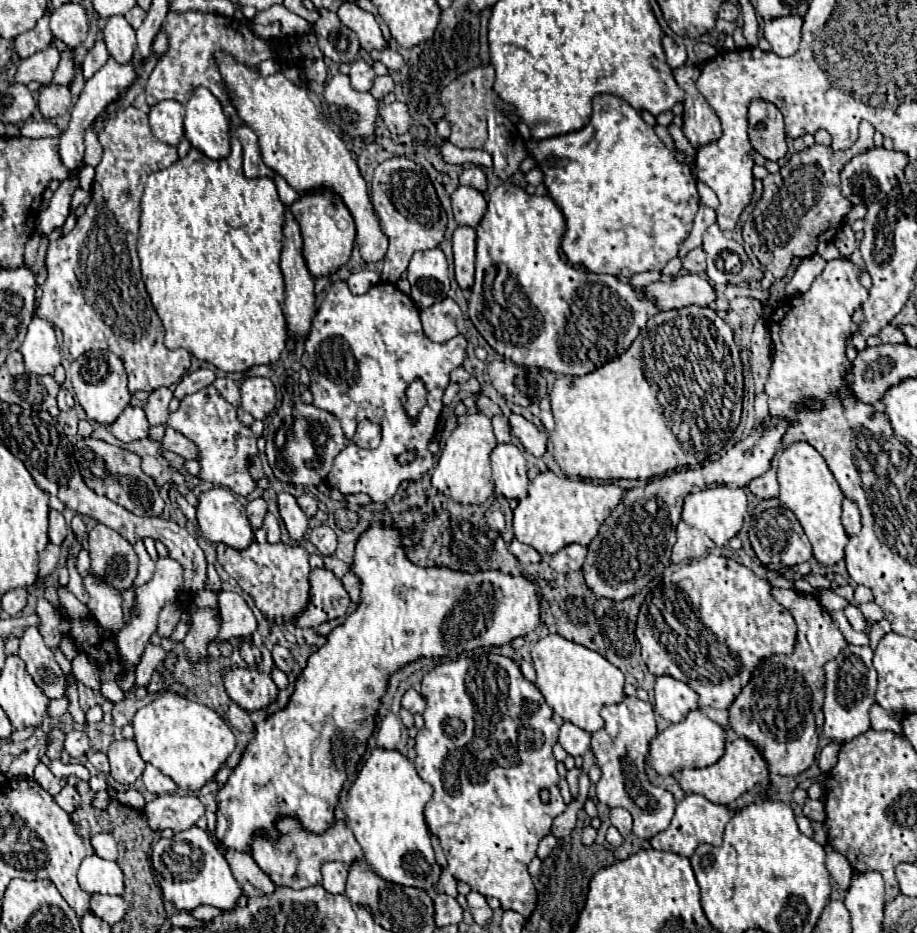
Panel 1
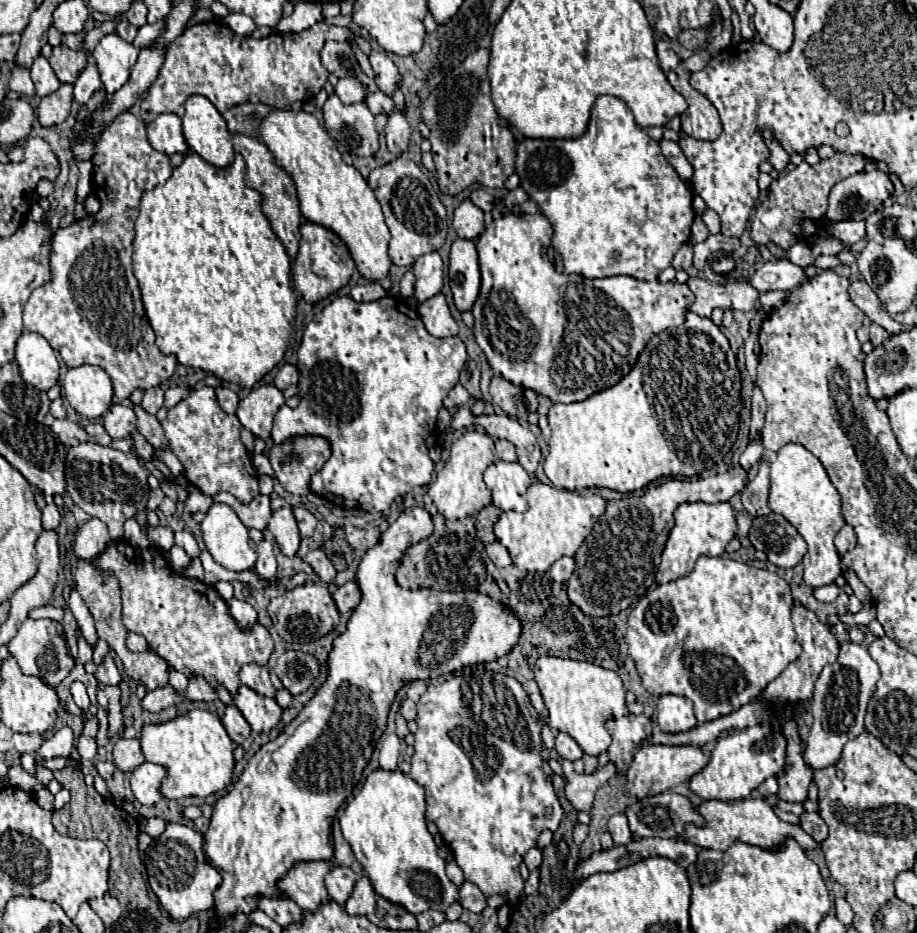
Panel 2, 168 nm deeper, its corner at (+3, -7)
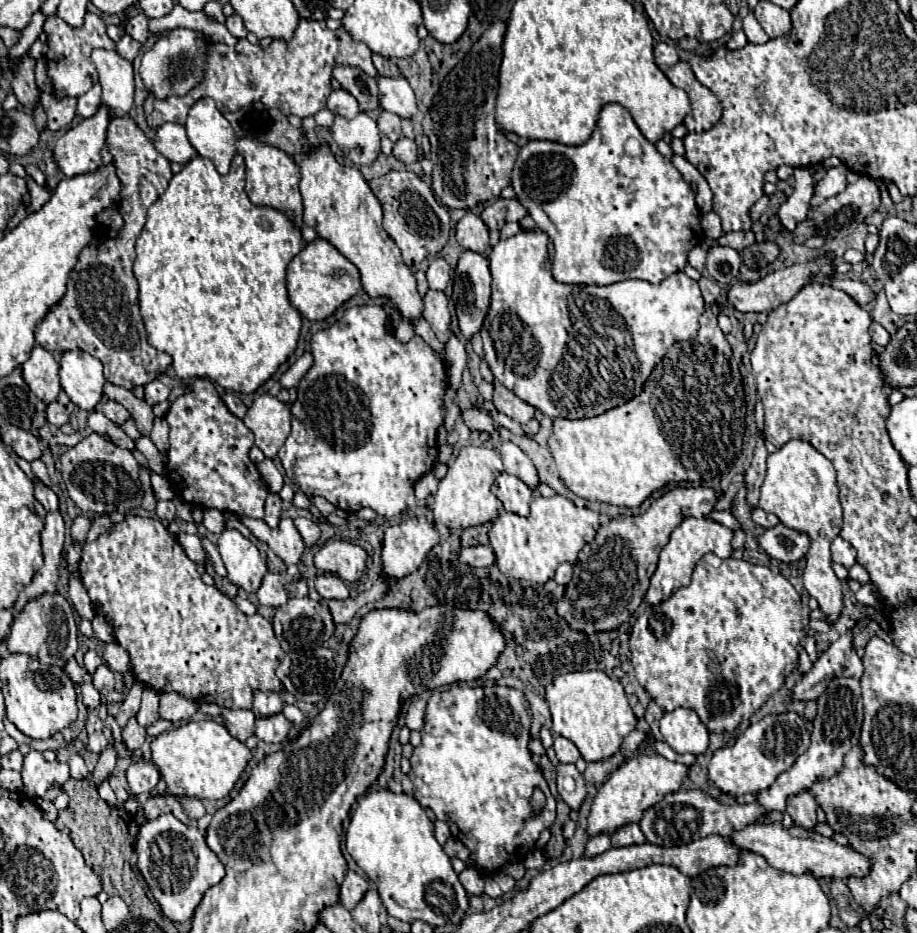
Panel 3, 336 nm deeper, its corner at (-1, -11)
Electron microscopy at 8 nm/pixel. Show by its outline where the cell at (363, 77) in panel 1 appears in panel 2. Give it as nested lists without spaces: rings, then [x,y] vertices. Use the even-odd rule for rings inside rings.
[[[355,77],[339,79],[339,83],[335,85],[335,93],[339,95],[339,99],[341,99],[345,105],[359,103],[359,101],[365,99],[365,87],[363,87],[361,81],[355,79]]]

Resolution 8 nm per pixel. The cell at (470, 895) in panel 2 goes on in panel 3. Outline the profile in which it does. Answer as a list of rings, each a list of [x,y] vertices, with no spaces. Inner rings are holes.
[[[465,867],[465,869],[459,873],[459,881],[463,883],[463,887],[467,889],[469,895],[483,895],[485,877],[483,877],[483,873],[479,873],[477,869]]]

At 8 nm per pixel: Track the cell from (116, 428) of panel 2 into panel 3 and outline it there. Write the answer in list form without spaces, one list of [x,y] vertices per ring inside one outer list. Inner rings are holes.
[[[105,401],[101,405],[101,411],[103,411],[105,417],[109,417],[111,421],[115,421],[117,425],[123,425],[123,421],[129,419],[129,411],[121,403],[117,403],[117,401]]]

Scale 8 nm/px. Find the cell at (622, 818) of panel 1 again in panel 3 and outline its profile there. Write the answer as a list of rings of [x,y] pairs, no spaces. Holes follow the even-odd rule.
[[[631,823],[631,825],[625,825],[625,827],[617,829],[615,833],[611,833],[611,843],[613,843],[613,847],[641,845],[641,843],[645,843],[645,835],[641,833],[637,823]]]

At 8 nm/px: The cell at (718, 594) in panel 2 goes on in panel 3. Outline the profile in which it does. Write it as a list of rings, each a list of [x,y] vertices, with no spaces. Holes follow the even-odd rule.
[[[705,553],[701,557],[701,561],[697,563],[695,571],[693,571],[693,579],[691,579],[689,587],[677,589],[673,593],[673,597],[669,597],[667,601],[655,605],[655,607],[647,607],[645,613],[635,621],[635,625],[631,629],[629,645],[631,645],[631,663],[633,663],[633,669],[635,669],[637,681],[641,683],[641,687],[653,697],[653,701],[663,711],[673,711],[677,707],[693,709],[711,733],[725,733],[725,731],[737,729],[741,721],[749,719],[775,691],[779,691],[783,687],[787,675],[799,663],[799,651],[801,651],[803,635],[805,633],[803,633],[803,623],[801,623],[801,597],[783,575],[773,573],[769,567],[753,565],[745,559],[733,559],[733,557],[721,559],[721,557],[715,557],[713,553]]]

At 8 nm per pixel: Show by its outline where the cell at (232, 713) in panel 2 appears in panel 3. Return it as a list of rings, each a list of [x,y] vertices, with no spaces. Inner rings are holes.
[[[223,709],[223,725],[227,731],[239,739],[247,741],[255,733],[255,715],[247,709]]]

